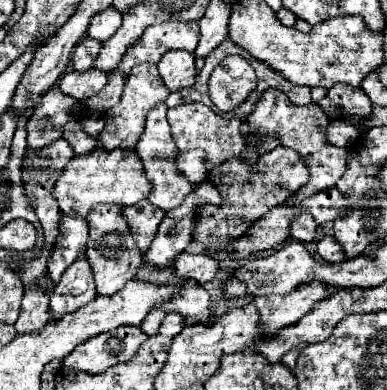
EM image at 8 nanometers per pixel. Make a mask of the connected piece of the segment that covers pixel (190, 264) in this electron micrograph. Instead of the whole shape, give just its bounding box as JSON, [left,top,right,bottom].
[175,254,219,284]

